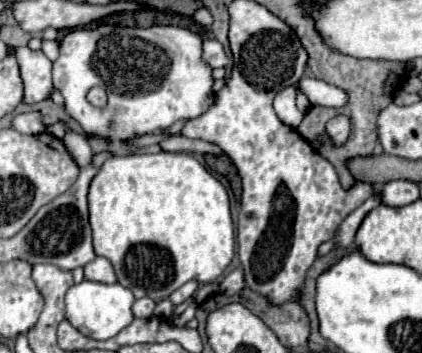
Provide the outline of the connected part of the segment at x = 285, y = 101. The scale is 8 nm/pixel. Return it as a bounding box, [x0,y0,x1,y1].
[273,87,305,129]

